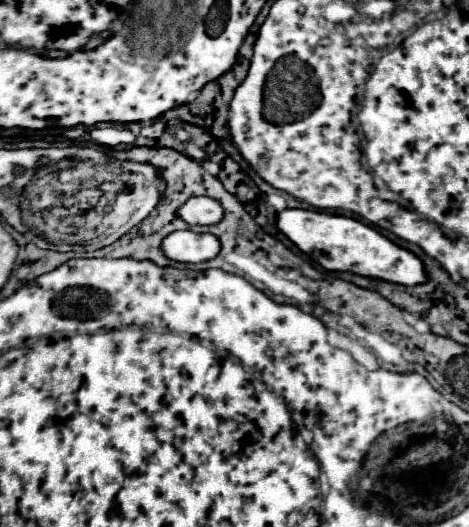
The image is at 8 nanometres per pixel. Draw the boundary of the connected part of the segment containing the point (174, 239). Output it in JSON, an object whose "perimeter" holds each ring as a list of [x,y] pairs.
{"perimeter":[[[175,231],[163,239],[163,251],[173,261],[201,263],[219,255],[221,241],[211,233]]]}

